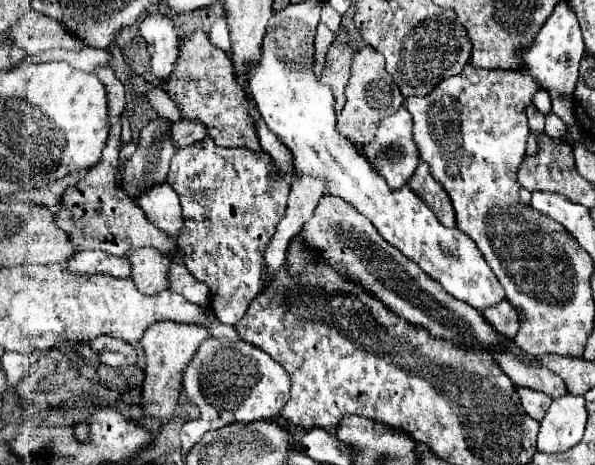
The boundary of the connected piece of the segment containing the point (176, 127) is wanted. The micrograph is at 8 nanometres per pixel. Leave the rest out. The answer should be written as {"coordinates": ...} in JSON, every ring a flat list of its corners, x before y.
{"coordinates":[[179,120,173,124,173,142,177,148,191,146,207,136,207,128,203,128,201,120]]}

